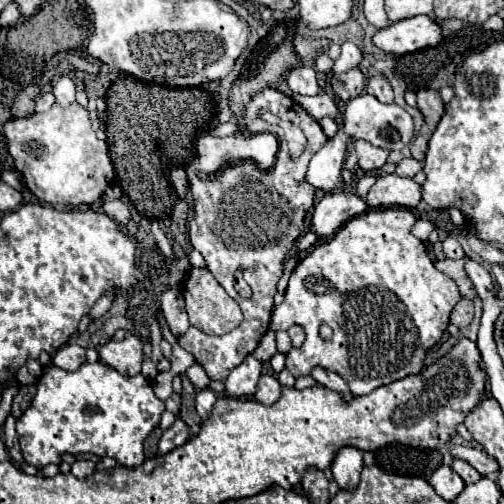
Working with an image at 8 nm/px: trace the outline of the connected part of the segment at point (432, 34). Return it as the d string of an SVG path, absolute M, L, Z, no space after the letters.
M413 16L379 30L373 36L377 48L391 54L409 54L443 40L441 26L433 16Z

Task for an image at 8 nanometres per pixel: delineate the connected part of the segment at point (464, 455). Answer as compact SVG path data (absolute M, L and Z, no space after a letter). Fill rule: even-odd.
M451 446L449 452L451 452L453 458L469 462L481 476L499 470L495 460L491 460L491 456L487 456L487 452L483 452L483 450L477 450L477 448L471 448L471 446Z

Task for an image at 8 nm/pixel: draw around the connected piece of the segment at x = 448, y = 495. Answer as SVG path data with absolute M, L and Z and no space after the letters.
M439 466L433 472L433 476L429 478L429 484L433 486L433 490L441 498L445 498L449 502L453 502L463 492L463 488L465 488L465 482L461 480L461 476L455 474L449 466Z

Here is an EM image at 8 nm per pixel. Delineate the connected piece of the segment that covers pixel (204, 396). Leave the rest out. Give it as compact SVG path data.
M205 388L205 390L197 392L195 406L197 406L197 414L201 416L201 420L207 420L211 416L211 408L213 408L215 400L217 398L215 398L215 392L211 388Z

